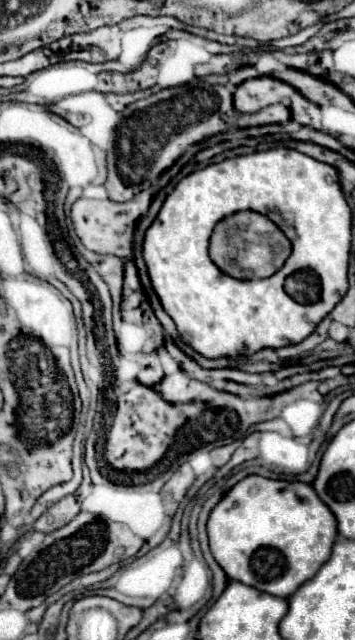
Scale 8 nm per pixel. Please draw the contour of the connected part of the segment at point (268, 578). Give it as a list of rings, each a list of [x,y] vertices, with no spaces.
[[[247,476],[213,508],[207,534],[215,560],[231,580],[289,598],[329,560],[337,524],[333,512],[319,500],[311,484]]]

